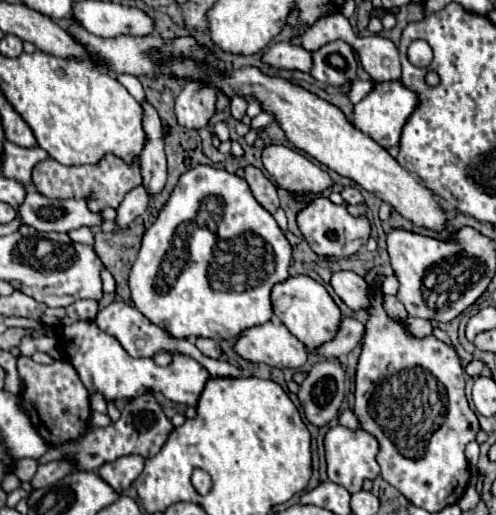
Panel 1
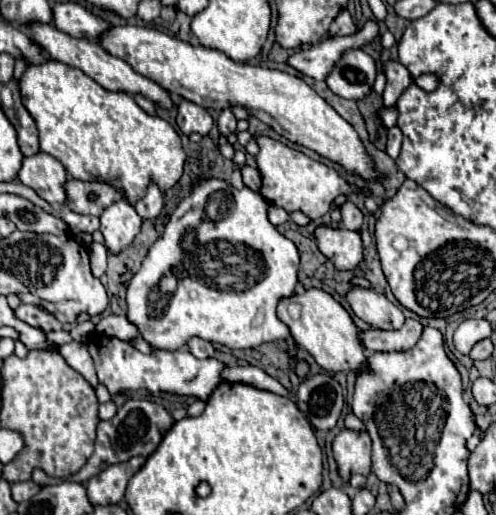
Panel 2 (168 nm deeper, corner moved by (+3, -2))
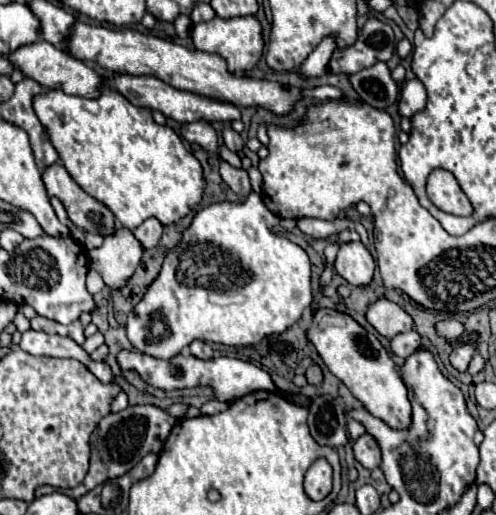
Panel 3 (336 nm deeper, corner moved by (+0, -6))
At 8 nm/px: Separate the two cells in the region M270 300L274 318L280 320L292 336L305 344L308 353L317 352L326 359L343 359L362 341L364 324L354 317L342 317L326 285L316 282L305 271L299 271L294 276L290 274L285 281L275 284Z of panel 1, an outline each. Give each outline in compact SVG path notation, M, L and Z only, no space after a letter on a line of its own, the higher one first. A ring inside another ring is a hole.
M299 271L294 276L290 274L285 281L275 284L270 300L274 318L280 320L292 336L305 344L308 353L315 352L320 344L331 340L339 329L342 315L333 298L329 296L326 285L316 282L305 271Z
M342 317L335 336L328 342L320 344L315 352L326 359L343 359L361 343L363 333L365 333L363 323L354 317Z

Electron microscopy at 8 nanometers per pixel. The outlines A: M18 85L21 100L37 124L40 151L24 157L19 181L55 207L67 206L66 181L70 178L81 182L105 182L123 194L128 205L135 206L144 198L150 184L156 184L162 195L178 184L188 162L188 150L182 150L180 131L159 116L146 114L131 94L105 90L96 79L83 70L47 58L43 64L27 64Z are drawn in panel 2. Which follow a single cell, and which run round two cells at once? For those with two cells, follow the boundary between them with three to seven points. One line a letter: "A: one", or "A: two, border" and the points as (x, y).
A: two, border (41, 152), (45, 151), (52, 155), (63, 166), (69, 178)

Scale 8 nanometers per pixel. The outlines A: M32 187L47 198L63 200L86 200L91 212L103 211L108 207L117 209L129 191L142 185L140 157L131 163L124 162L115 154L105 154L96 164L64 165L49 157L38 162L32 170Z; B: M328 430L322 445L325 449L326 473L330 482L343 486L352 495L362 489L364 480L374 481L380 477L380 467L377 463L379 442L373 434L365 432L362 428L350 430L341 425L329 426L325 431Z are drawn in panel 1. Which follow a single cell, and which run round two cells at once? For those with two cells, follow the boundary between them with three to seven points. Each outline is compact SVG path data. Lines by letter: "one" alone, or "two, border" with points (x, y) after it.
A: one
B: one

